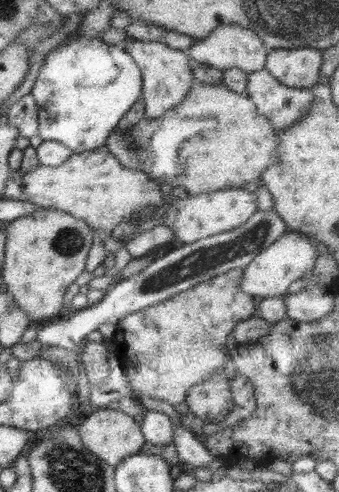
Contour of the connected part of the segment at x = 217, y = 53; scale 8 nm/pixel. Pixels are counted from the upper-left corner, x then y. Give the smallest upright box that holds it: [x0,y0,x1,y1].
[187,24,269,74]

